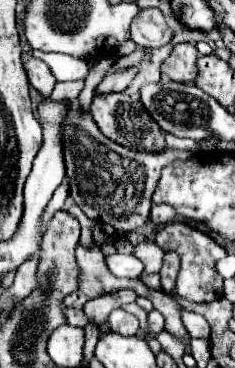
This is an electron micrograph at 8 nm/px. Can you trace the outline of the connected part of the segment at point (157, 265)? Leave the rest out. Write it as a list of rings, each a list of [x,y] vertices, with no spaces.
[[[143,241],[143,243],[135,245],[133,255],[145,263],[145,273],[157,273],[161,269],[161,261],[163,261],[165,251],[161,251],[151,241]]]

